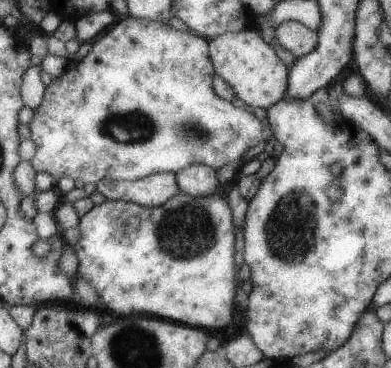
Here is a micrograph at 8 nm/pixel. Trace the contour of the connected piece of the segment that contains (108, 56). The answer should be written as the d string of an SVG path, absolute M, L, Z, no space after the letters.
M128 16L115 25L111 25L104 33L101 33L90 44L88 53L79 59L74 67L65 69L59 76L55 77L45 86L42 103L32 109L33 115L28 123L30 130L29 139L34 143L35 153L29 160L35 173L46 173L56 183L62 177L70 177L78 185L85 183L96 183L101 179L110 181L134 181L142 179L154 173L178 173L186 169L188 165L205 165L214 171L222 168L226 163L240 164L244 160L244 153L250 147L254 147L262 141L270 147L273 142L272 130L269 125L262 125L254 114L237 108L232 103L220 99L212 87L214 69L209 57L208 40L194 32L176 31L168 27L166 23L135 18Z

